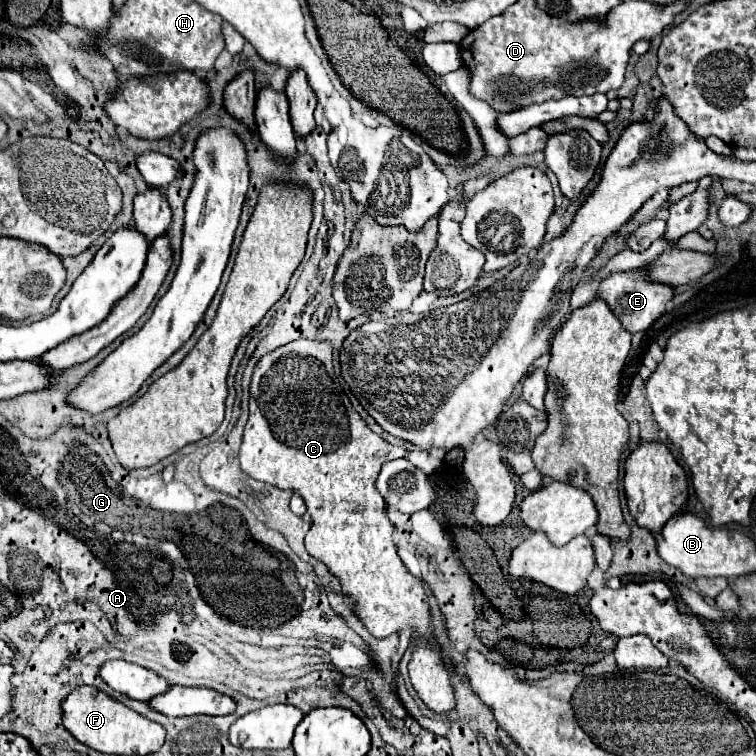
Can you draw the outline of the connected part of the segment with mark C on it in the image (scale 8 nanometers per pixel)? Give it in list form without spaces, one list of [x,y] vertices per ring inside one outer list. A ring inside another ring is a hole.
[[[297,339],[297,341],[291,341],[287,345],[281,345],[273,351],[269,351],[267,355],[263,355],[257,365],[255,365],[255,371],[253,371],[253,377],[251,377],[251,385],[249,385],[249,419],[247,419],[247,425],[245,425],[245,431],[243,431],[243,443],[239,447],[239,463],[241,463],[241,471],[247,473],[249,477],[257,479],[257,481],[263,481],[263,483],[269,483],[273,487],[279,487],[279,489],[291,489],[295,493],[299,493],[307,505],[307,513],[311,515],[311,529],[305,537],[305,549],[311,557],[315,557],[317,561],[321,561],[331,575],[335,575],[339,581],[341,581],[341,591],[343,595],[351,597],[355,601],[353,605],[353,615],[369,629],[371,635],[375,637],[389,637],[391,633],[401,633],[403,629],[409,629],[411,631],[411,637],[413,639],[427,639],[429,633],[431,633],[431,613],[429,613],[429,599],[425,595],[425,589],[421,585],[419,579],[415,579],[407,567],[401,563],[399,555],[397,555],[397,547],[393,543],[393,533],[395,533],[395,525],[387,519],[385,515],[385,503],[383,503],[383,497],[379,495],[377,487],[375,487],[375,479],[381,471],[381,465],[385,461],[391,461],[391,459],[399,459],[399,457],[405,457],[407,451],[405,447],[397,447],[397,445],[391,445],[387,443],[383,437],[379,437],[377,433],[373,433],[367,423],[359,417],[359,413],[353,409],[347,393],[343,391],[343,385],[341,381],[337,379],[335,371],[333,371],[333,347],[329,341],[315,341],[315,339]]]

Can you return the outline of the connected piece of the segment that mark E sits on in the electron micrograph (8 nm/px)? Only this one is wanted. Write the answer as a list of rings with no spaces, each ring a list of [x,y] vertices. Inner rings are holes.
[[[621,271],[621,273],[613,273],[609,279],[601,281],[601,285],[597,289],[597,297],[607,301],[609,309],[615,313],[615,317],[621,321],[621,325],[629,333],[637,333],[637,331],[647,329],[655,319],[661,317],[667,303],[673,299],[673,289],[667,285],[661,285],[661,283],[649,283],[649,281],[641,279],[635,271]]]

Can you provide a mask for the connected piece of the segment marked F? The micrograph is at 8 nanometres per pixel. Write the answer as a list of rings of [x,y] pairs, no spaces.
[[[77,687],[63,701],[63,725],[71,735],[101,753],[117,753],[117,755],[149,755],[163,745],[165,731],[159,723],[145,719],[143,715],[131,711],[123,703],[111,699],[109,695],[95,691],[95,687]]]

